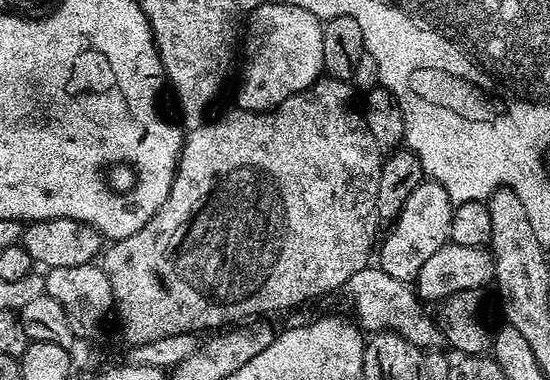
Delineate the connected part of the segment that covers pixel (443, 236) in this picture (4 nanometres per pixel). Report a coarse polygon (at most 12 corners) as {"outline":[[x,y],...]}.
{"outline":[[426,179],[410,193],[378,267],[405,283],[449,240],[454,202]]}

